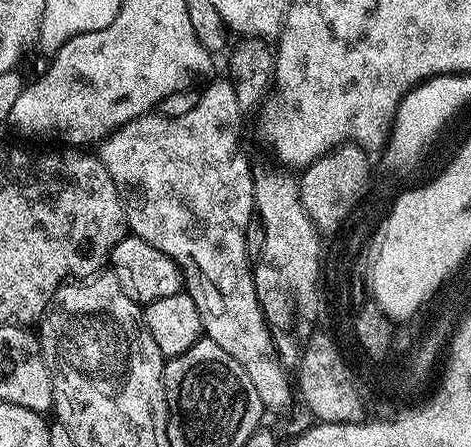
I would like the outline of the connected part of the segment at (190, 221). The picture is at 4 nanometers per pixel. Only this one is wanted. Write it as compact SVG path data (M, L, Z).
M227 79L215 81L207 90L205 88L202 90L197 107L193 107L193 111L176 117L164 117L162 113L152 111L145 117L133 119L103 138L98 146L97 156L109 171L109 175L119 192L119 198L123 200L123 210L127 216L128 230L134 236L145 239L145 243L157 247L157 251L165 251L165 255L173 258L179 268L183 270L185 292L191 296L193 303L197 303L206 340L217 343L217 347L221 347L221 351L229 351L229 355L233 355L233 359L237 359L237 363L241 363L241 367L245 367L245 375L249 375L249 380L252 381L253 387L257 391L257 399L261 399L263 408L268 414L283 413L291 405L293 381L292 378L291 381L287 378L287 369L283 366L286 365L284 358L280 357L278 349L275 348L275 341L271 337L271 328L267 325L263 308L257 299L253 261L247 255L247 228L255 213L255 177L253 172L251 173L250 167L247 166L246 159L239 154L239 132L243 129L243 117L245 117L245 110L237 103L234 84Z

